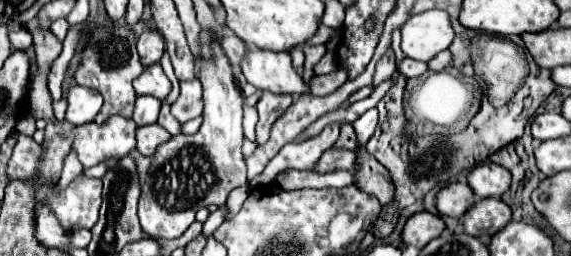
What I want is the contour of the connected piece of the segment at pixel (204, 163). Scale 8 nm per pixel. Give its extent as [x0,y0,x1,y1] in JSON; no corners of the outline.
[131,33,247,239]

